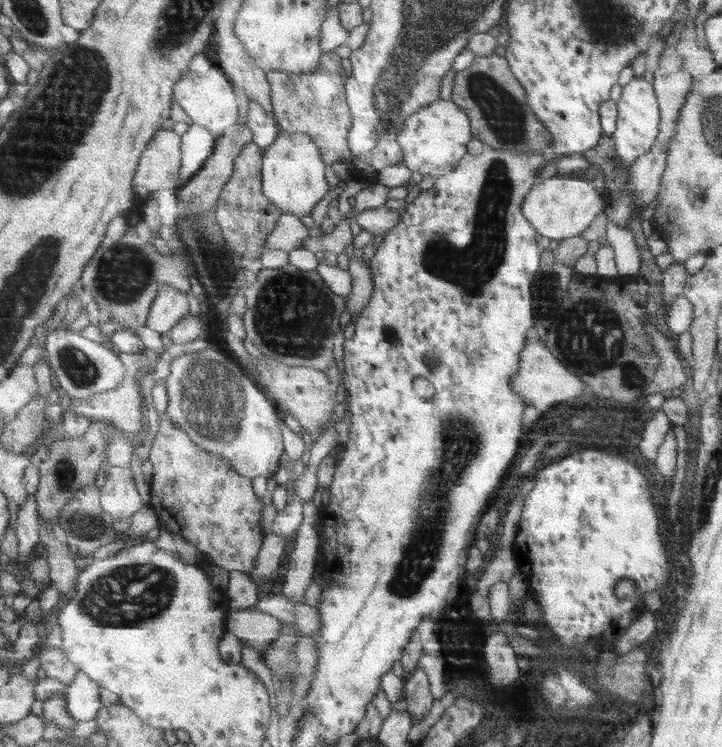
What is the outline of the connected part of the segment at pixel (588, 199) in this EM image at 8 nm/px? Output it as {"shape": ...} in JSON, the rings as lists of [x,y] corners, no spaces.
{"shape":[[[568,175],[538,180],[522,204],[522,213],[542,236],[559,241],[581,235],[607,205],[592,182],[583,176],[573,179],[573,175]]]}

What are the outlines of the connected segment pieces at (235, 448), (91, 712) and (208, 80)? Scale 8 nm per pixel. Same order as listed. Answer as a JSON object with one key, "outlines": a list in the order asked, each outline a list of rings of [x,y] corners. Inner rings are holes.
{"outlines":[[[[213,348],[177,356],[171,364],[171,374],[166,381],[170,397],[168,413],[192,437],[196,445],[232,462],[236,471],[248,478],[266,477],[270,480],[276,475],[285,450],[282,410],[275,399],[266,396],[233,358]]],[[[80,671],[66,693],[70,712],[77,722],[97,720],[105,705],[101,684],[97,680],[87,672]]],[[[213,65],[207,73],[187,71],[175,88],[175,100],[188,112],[196,124],[202,124],[216,134],[224,135],[235,130],[240,120],[240,104],[234,93],[233,81],[219,65]]]]}

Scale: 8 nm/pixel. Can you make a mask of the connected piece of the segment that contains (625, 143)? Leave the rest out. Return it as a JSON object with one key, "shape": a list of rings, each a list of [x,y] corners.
{"shape":[[[634,77],[626,86],[620,99],[615,102],[617,106],[616,130],[611,134],[622,164],[629,168],[633,162],[645,155],[656,142],[659,133],[660,112],[653,84],[643,77]]]}

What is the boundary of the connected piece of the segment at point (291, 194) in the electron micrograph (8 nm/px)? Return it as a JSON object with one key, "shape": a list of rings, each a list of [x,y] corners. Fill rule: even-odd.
{"shape":[[[282,131],[279,134],[278,140],[269,146],[265,152],[265,163],[263,168],[264,192],[269,196],[285,213],[299,216],[302,219],[307,219],[306,215],[310,213],[320,200],[324,200],[324,196],[336,186],[330,186],[328,178],[326,178],[326,163],[323,157],[323,152],[320,150],[319,144],[305,132],[290,132]]]}

